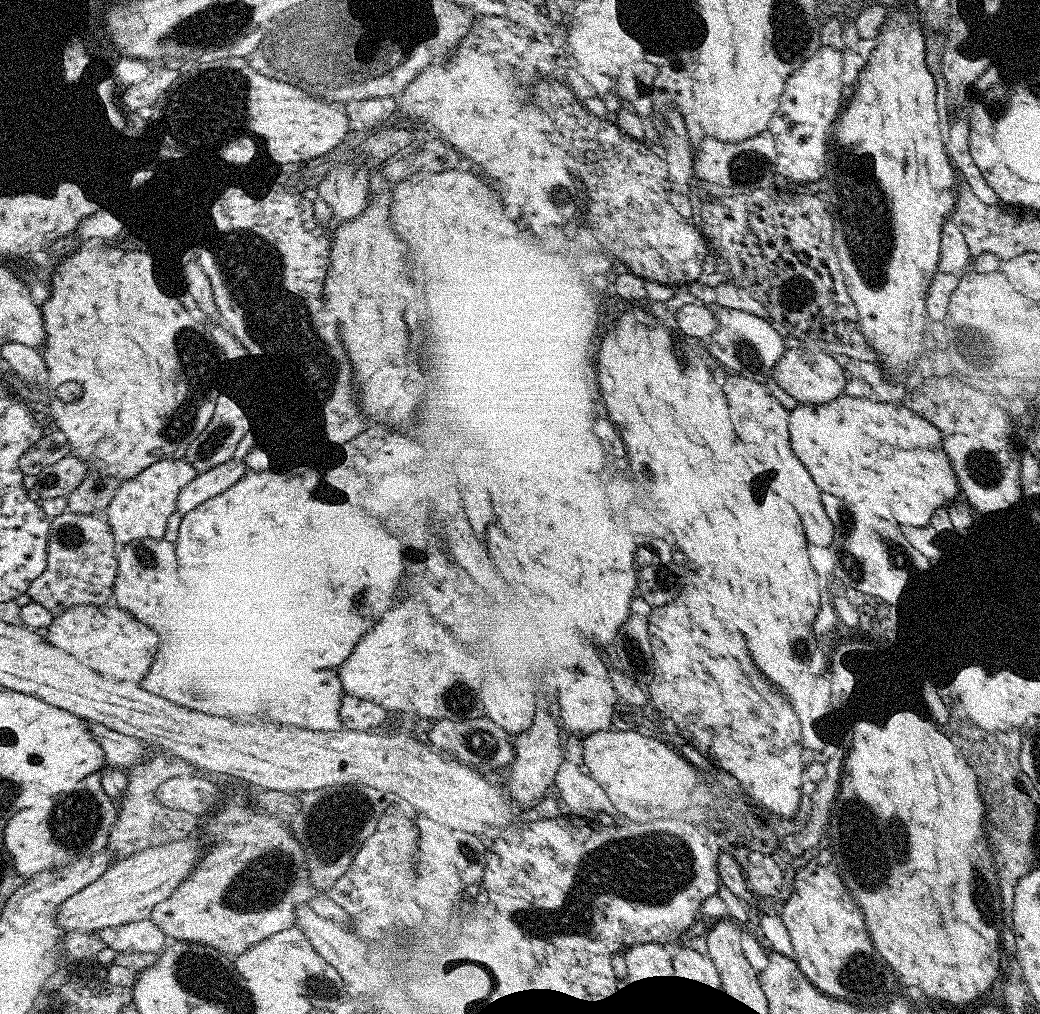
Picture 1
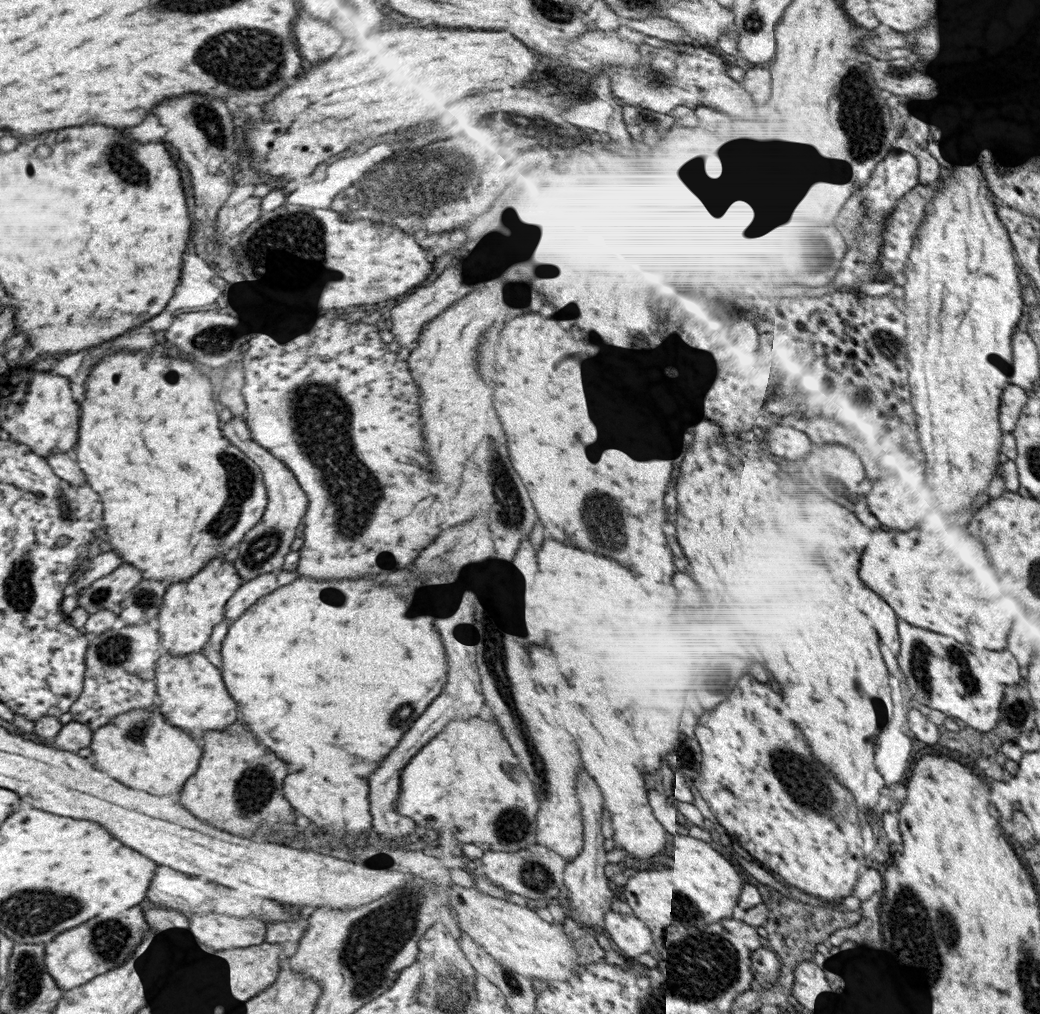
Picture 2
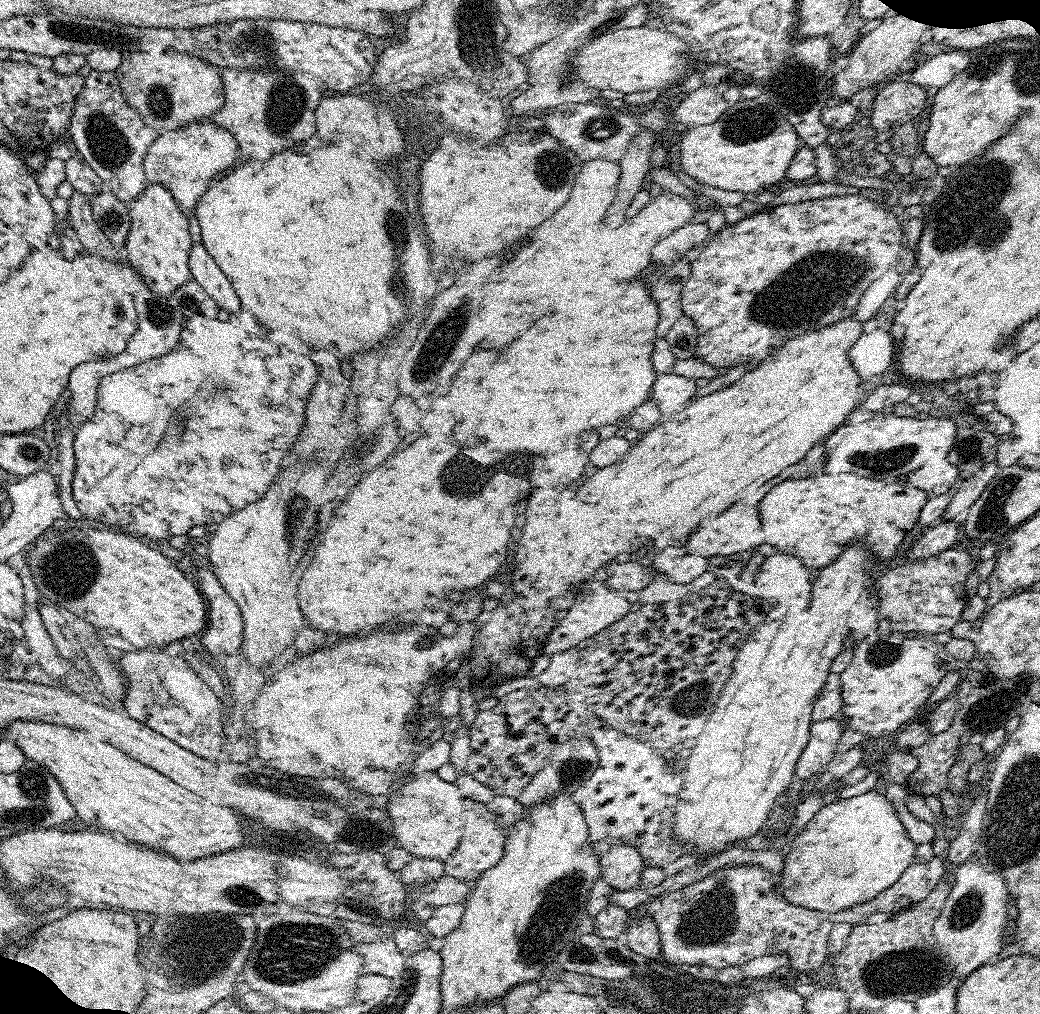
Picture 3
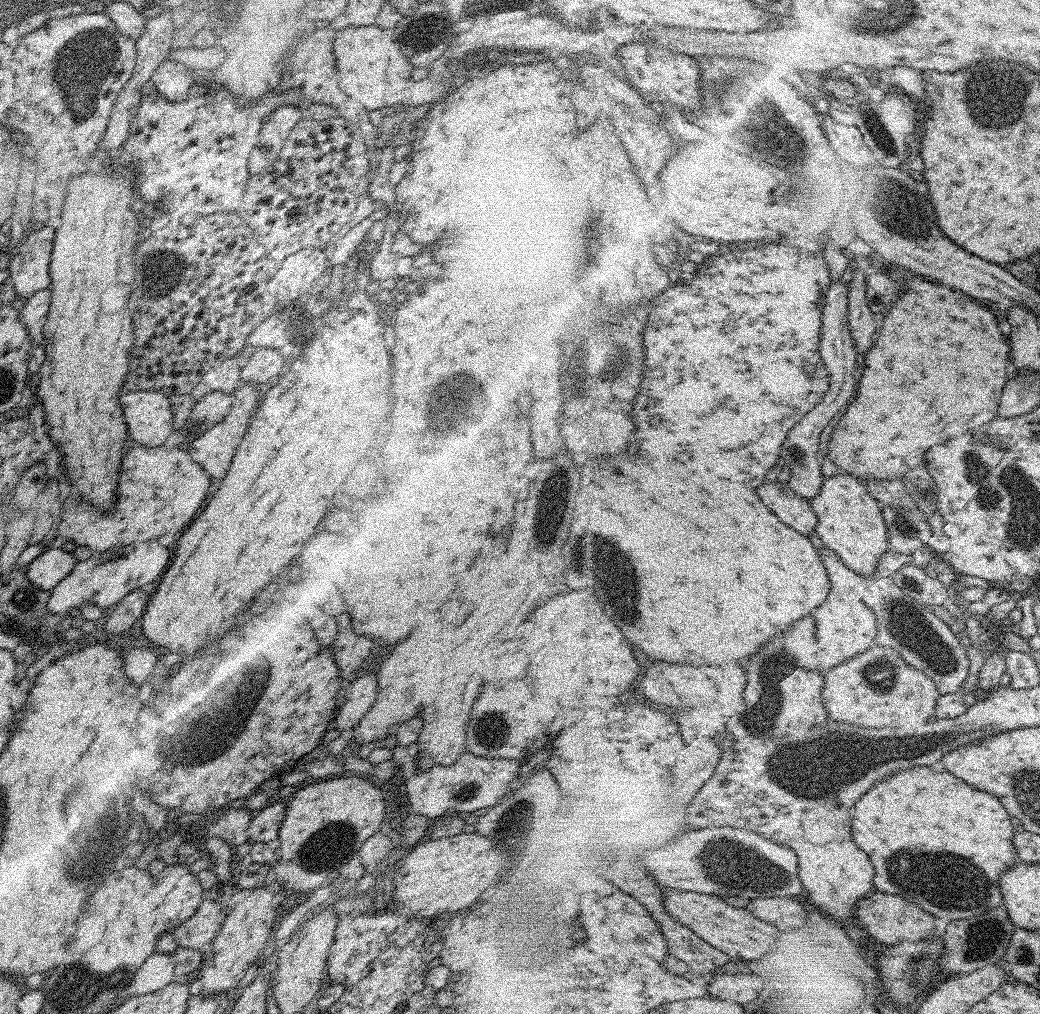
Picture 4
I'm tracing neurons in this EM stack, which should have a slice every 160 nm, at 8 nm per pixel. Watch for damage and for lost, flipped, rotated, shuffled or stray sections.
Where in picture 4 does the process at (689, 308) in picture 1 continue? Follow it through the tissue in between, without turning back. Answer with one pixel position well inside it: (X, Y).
(264, 363)

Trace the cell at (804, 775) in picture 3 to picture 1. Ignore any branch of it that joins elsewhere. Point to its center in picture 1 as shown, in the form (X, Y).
(957, 258)

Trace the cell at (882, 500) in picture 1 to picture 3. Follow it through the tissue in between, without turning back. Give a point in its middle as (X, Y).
(814, 518)

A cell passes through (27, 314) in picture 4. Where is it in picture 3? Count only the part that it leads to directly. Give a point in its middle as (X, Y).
(830, 705)

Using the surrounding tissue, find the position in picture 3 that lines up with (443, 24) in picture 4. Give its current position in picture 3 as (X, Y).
(363, 841)

